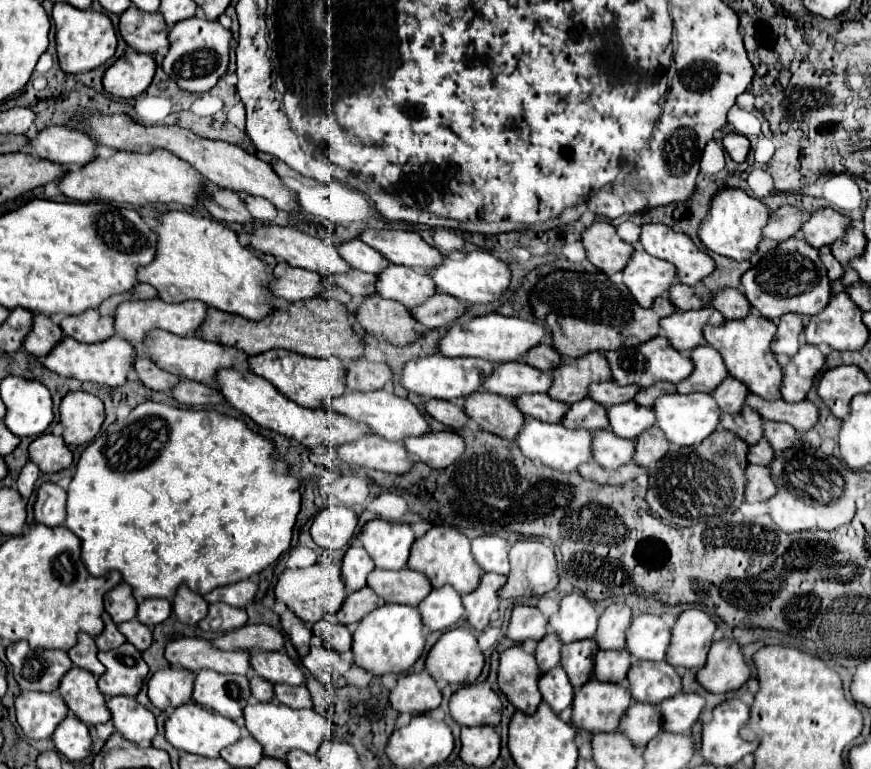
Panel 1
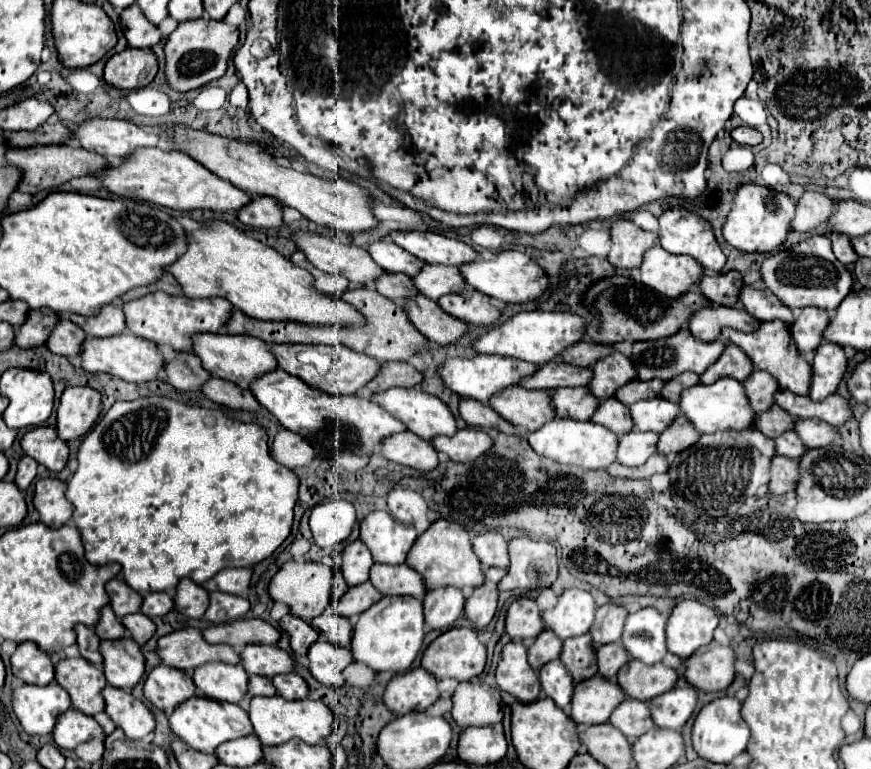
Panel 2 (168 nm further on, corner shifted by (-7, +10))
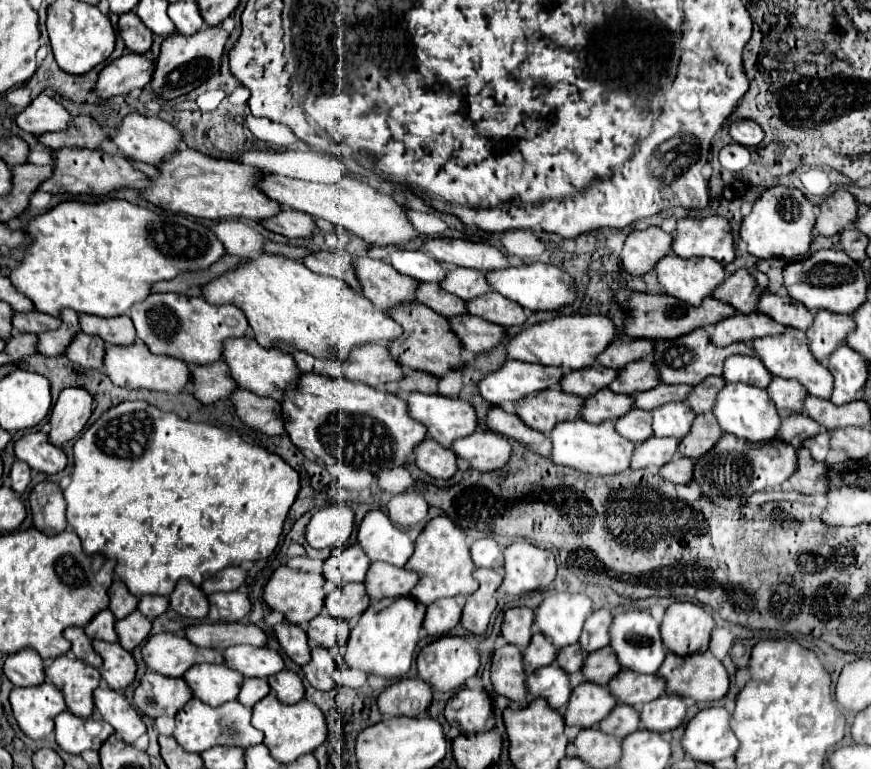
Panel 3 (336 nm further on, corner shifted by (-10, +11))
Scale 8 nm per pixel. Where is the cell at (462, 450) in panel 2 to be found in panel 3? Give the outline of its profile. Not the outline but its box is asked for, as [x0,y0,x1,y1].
[453,431,511,471]

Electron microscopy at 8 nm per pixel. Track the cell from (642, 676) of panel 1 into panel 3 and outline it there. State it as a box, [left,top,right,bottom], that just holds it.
[609,669,667,709]

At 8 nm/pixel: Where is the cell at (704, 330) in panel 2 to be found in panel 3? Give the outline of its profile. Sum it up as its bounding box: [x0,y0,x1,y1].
[711,313,785,347]

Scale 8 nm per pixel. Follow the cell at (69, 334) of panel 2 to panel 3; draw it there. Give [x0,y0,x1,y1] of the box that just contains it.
[65,331,105,369]

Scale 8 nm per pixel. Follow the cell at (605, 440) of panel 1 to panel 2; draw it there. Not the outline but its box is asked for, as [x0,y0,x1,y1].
[618,430,658,466]

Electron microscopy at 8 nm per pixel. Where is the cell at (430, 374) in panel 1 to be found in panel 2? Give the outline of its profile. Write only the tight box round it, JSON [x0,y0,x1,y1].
[438,354,538,402]

